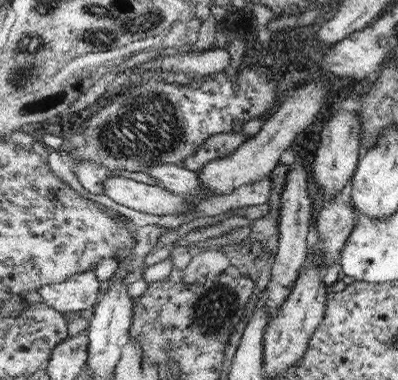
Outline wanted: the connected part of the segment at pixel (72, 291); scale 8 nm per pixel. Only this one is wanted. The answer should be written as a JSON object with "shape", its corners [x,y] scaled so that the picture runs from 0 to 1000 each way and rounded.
{"shape":[[[211,711],[163,742],[116,747],[93,768],[121,808],[171,834],[231,808],[246,787],[249,761],[251,745],[236,713]]]}

